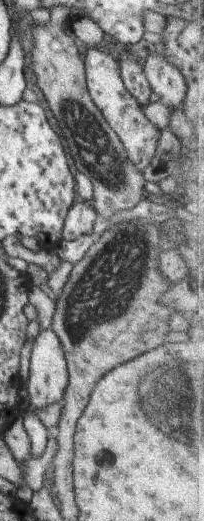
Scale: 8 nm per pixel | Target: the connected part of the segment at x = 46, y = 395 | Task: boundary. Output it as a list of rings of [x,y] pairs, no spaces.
[[[41,330],[30,353],[29,378],[25,383],[30,407],[46,410],[51,403],[64,399],[68,384],[66,355],[57,334]]]

